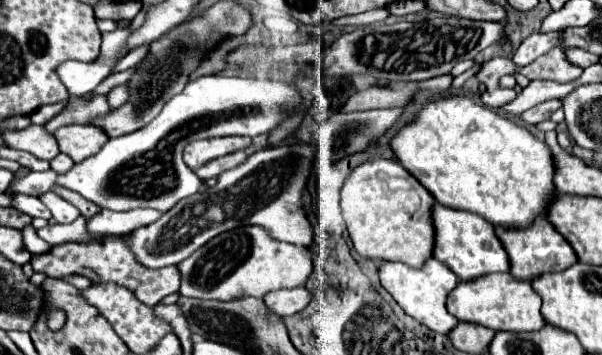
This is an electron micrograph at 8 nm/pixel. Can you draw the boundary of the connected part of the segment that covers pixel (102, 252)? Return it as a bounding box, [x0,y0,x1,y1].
[32,236,180,306]

